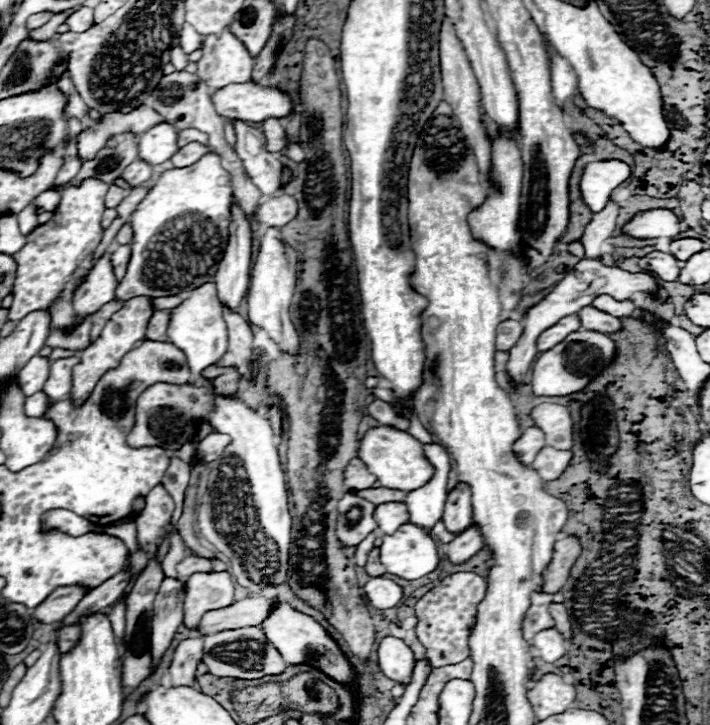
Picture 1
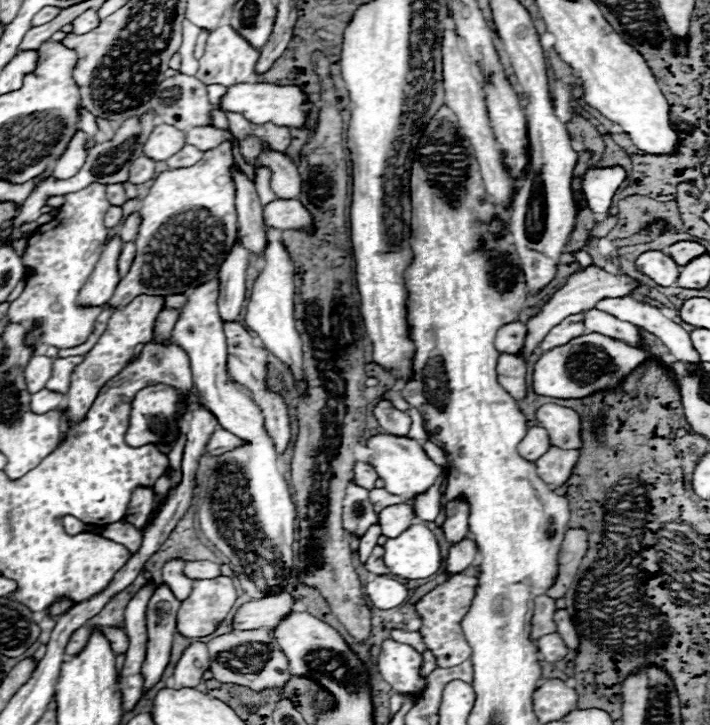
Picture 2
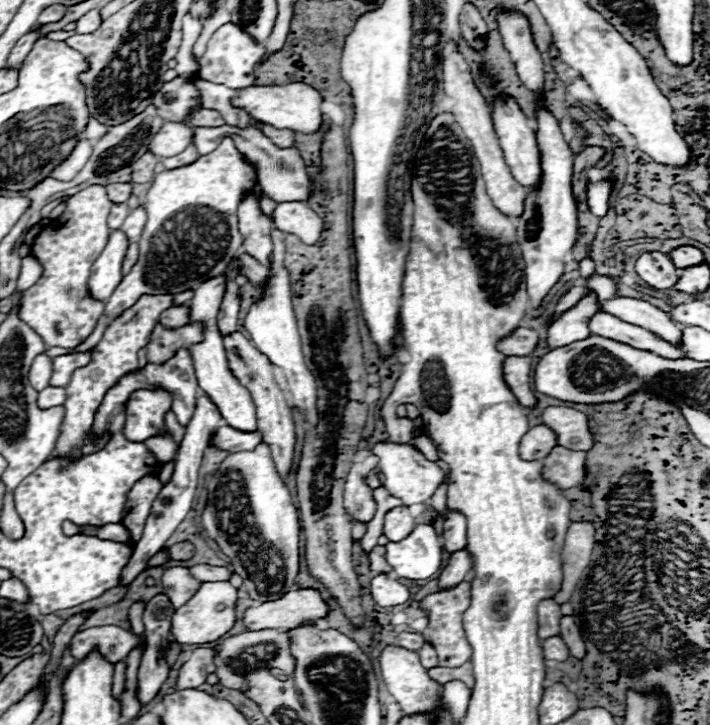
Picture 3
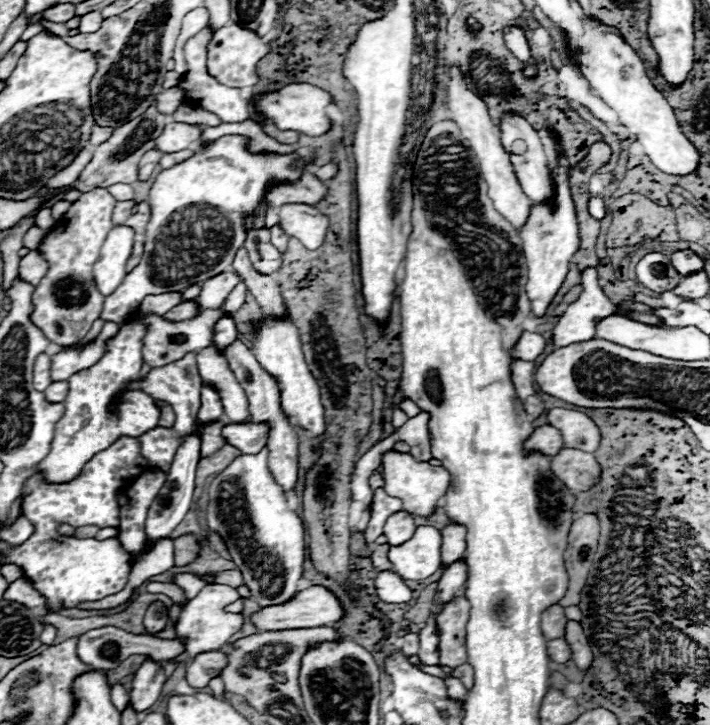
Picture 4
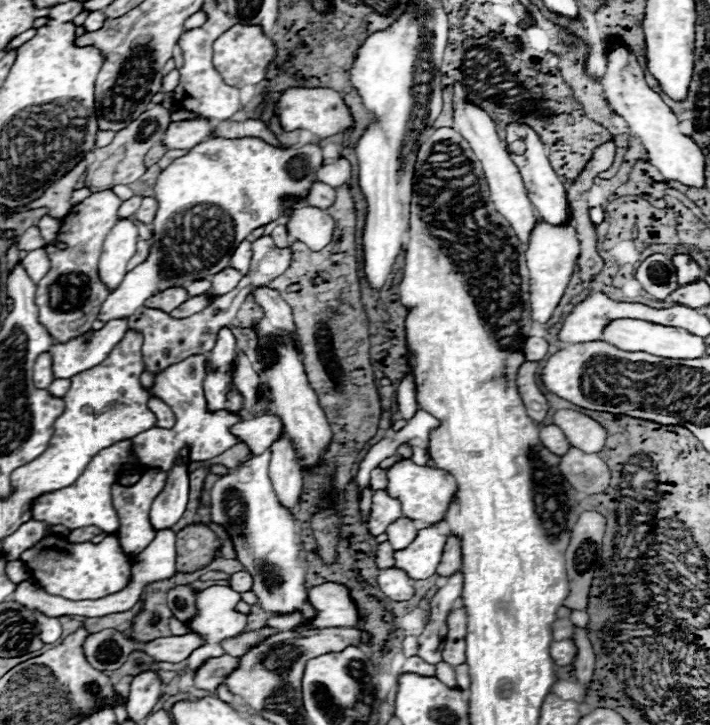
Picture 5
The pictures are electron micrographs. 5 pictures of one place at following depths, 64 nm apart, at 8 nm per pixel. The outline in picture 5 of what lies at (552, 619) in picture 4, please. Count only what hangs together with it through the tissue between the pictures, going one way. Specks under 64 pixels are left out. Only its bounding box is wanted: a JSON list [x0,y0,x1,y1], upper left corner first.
[552,606,572,640]

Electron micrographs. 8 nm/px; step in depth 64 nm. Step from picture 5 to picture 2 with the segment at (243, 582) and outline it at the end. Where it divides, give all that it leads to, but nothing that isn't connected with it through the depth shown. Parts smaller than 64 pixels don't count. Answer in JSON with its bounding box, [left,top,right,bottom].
[184,560,220,578]

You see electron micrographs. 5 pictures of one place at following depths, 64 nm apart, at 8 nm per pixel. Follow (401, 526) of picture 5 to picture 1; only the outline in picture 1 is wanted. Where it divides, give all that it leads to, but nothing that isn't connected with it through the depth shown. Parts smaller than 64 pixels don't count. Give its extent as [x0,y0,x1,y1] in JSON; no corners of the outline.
[374,504,408,534]

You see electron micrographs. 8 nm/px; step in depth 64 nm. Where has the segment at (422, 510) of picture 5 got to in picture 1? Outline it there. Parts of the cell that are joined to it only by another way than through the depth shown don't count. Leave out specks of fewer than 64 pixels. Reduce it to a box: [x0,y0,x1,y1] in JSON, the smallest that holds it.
[358,426,434,492]

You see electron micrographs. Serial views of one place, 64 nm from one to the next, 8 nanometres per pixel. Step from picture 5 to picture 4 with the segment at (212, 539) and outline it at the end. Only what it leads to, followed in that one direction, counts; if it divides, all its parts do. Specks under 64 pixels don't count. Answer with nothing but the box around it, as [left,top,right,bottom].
[174,536,200,566]

